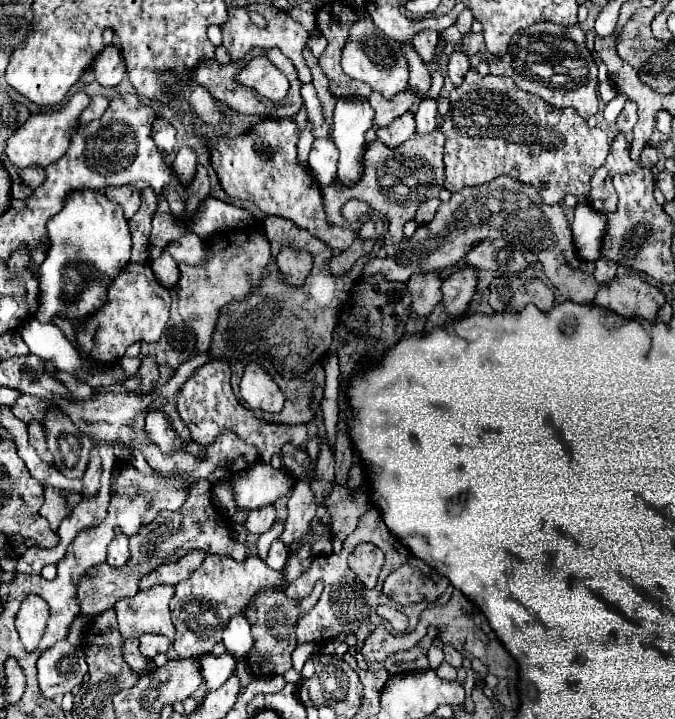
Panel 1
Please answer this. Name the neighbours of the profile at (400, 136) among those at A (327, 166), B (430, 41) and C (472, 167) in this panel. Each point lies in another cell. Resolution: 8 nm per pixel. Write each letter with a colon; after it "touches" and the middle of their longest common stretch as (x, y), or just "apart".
A: apart
B: apart
C: apart

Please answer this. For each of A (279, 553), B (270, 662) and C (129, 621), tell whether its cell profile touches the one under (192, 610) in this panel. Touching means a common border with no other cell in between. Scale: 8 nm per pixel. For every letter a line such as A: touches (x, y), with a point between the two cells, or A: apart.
A: touches (271, 567)
B: touches (257, 595)
C: touches (171, 615)

